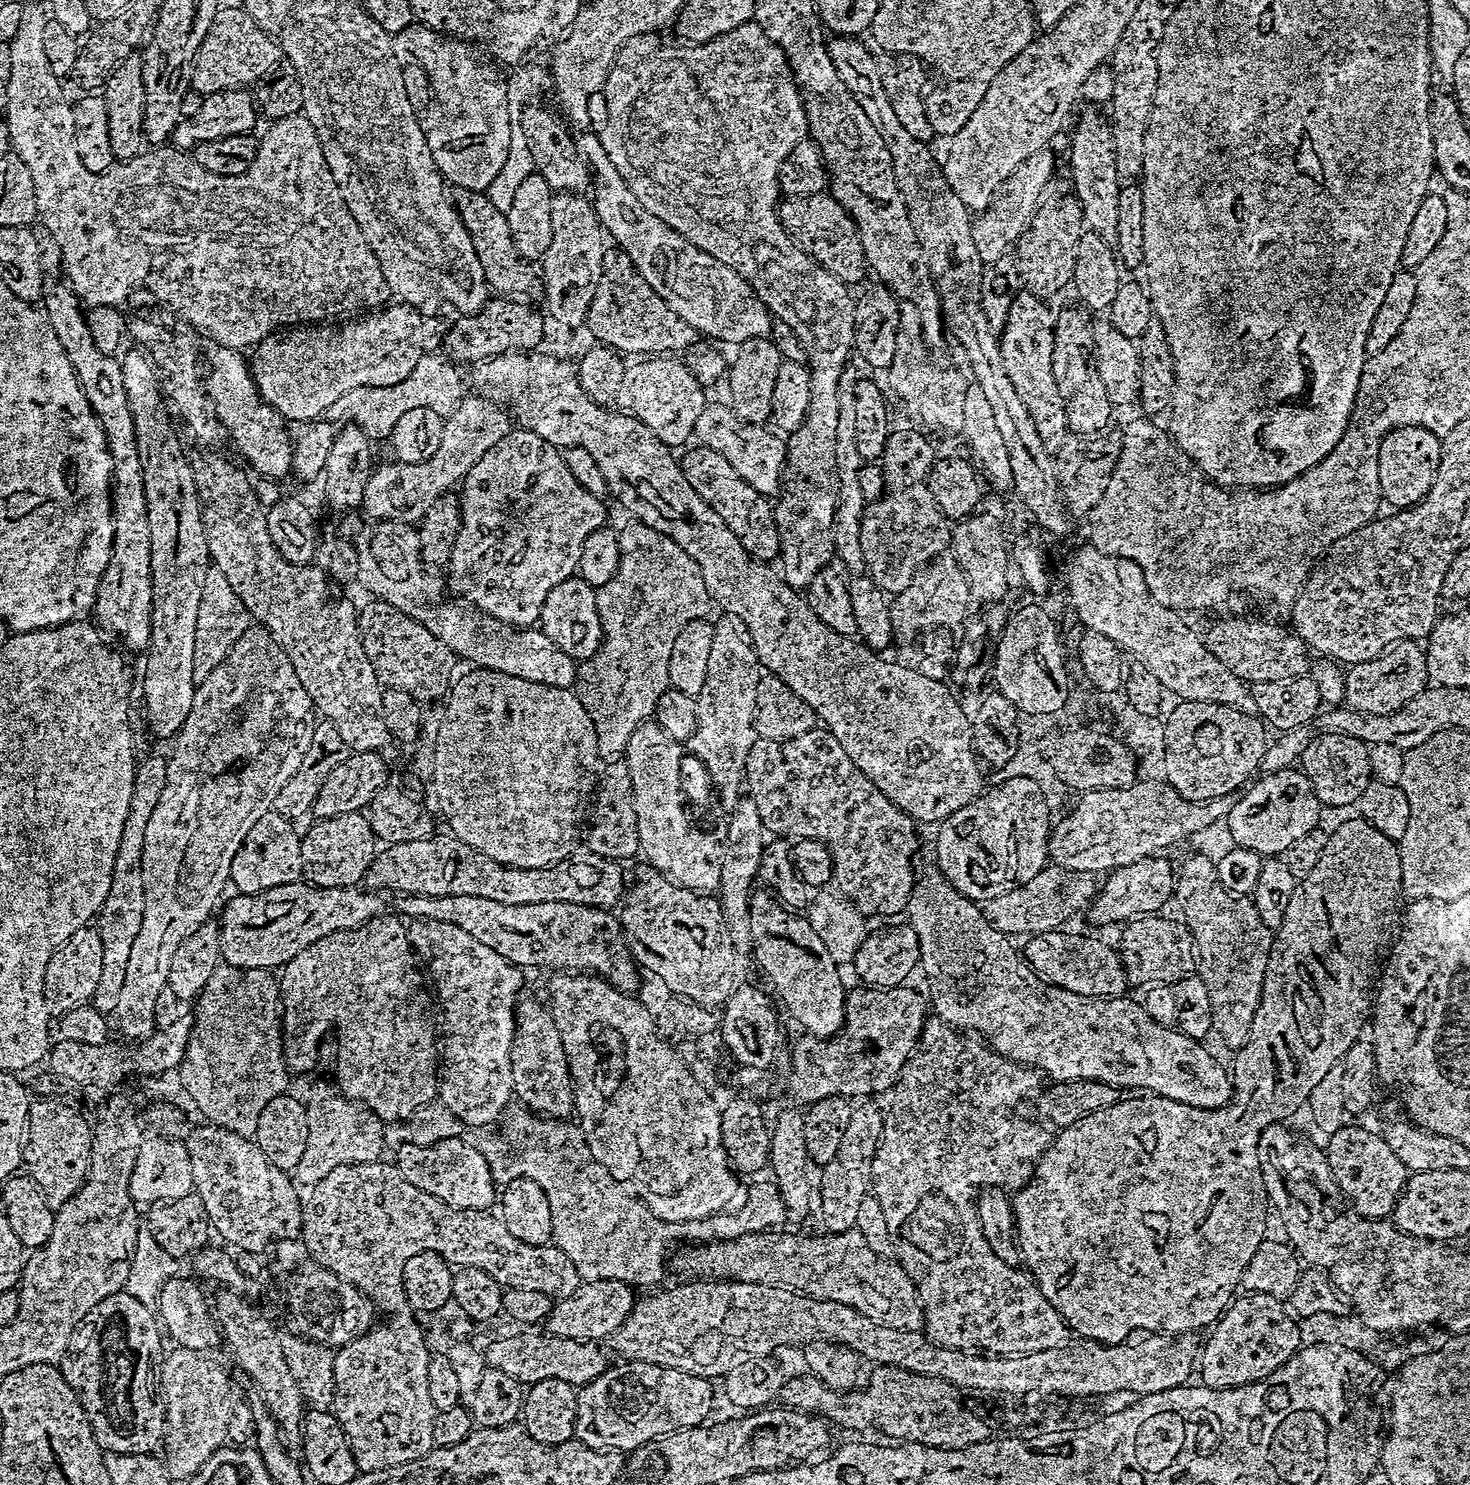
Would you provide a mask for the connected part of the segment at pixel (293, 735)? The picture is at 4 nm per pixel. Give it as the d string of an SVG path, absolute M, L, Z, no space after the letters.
M259 626L247 628L242 636L234 642L232 649L222 658L220 664L216 665L214 670L211 670L203 681L197 683L194 702L190 706L190 714L174 737L176 745L172 748L172 756L169 755L167 757L168 769L166 770L166 782L162 786L162 794L158 798L158 802L154 806L146 826L142 829L144 841L140 844L140 880L138 876L138 888L139 891L144 893L142 911L145 912L146 918L138 918L138 920L146 920L146 922L138 922L136 937L133 938L132 945L128 948L128 957L124 960L124 977L121 975L118 980L116 1005L111 1013L116 1019L116 1024L114 1020L115 1031L117 1028L124 1035L121 1037L125 1041L144 1040L157 1027L154 1022L154 1002L168 982L166 970L162 970L162 968L170 966L170 957L174 954L174 950L178 950L178 938L162 938L164 932L166 932L166 918L162 918L162 912L176 910L176 908L170 908L172 904L168 904L168 902L174 902L174 906L178 904L178 910L180 910L180 918L174 918L174 924L170 924L170 932L166 932L166 936L180 934L181 938L186 938L190 934L194 934L194 930L198 930L198 926L209 923L211 916L208 915L211 914L212 907L214 907L214 912L217 907L216 899L223 894L224 886L226 888L229 883L231 862L234 859L235 852L242 846L243 839L246 838L246 834L249 833L254 822L258 818L262 818L267 812L273 811L278 798L278 790L282 790L282 786L286 786L286 782L290 782L290 778L296 773L298 766L302 766L302 758L306 754L306 750L310 750L310 738L314 727L312 716L314 717L312 700L306 694L302 682L298 682L298 674L294 674L294 666L290 662L290 658L276 645L272 635L265 628Z

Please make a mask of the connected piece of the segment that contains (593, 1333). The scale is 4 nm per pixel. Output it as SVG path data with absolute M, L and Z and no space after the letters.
M589 1280L582 1282L570 1298L562 1298L553 1303L550 1314L544 1319L542 1328L549 1336L568 1338L574 1342L590 1344L607 1341L626 1322L634 1303L633 1289L617 1280Z

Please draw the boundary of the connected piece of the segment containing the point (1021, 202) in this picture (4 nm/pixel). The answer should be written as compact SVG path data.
M1043 148L1030 154L1030 158L1019 164L1014 174L1010 174L1010 178L996 187L992 201L972 220L974 246L978 246L978 254L984 259L985 265L1007 255L1019 237L1028 231L1028 222L1042 203L1040 195L1047 190L1056 172L1056 160L1050 153L1048 148Z

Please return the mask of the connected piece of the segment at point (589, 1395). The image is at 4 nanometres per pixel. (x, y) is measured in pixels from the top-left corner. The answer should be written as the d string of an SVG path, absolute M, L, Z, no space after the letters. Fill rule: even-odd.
M620 1362L617 1368L609 1366L601 1376L577 1391L575 1439L599 1452L627 1454L660 1436L681 1432L684 1428L701 1427L709 1419L707 1416L712 1408L712 1387L709 1381L700 1376L691 1376L682 1370L670 1370L657 1364Z

